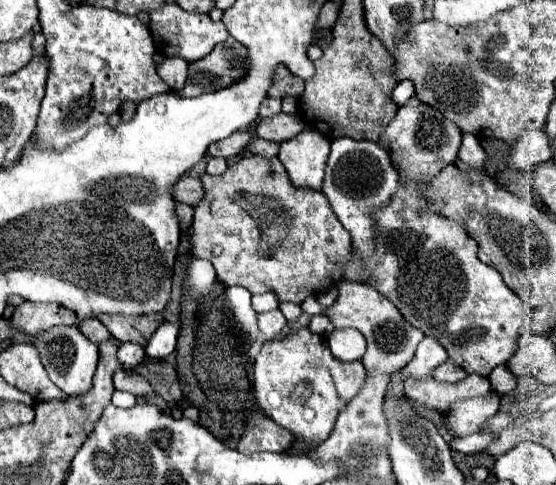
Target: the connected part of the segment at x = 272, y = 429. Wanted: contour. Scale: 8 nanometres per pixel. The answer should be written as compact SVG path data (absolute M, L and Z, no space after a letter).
M254 415L248 419L246 433L242 435L238 443L240 453L260 453L260 451L272 451L272 453L284 453L292 445L292 433L282 429L278 423L274 423L270 417Z

